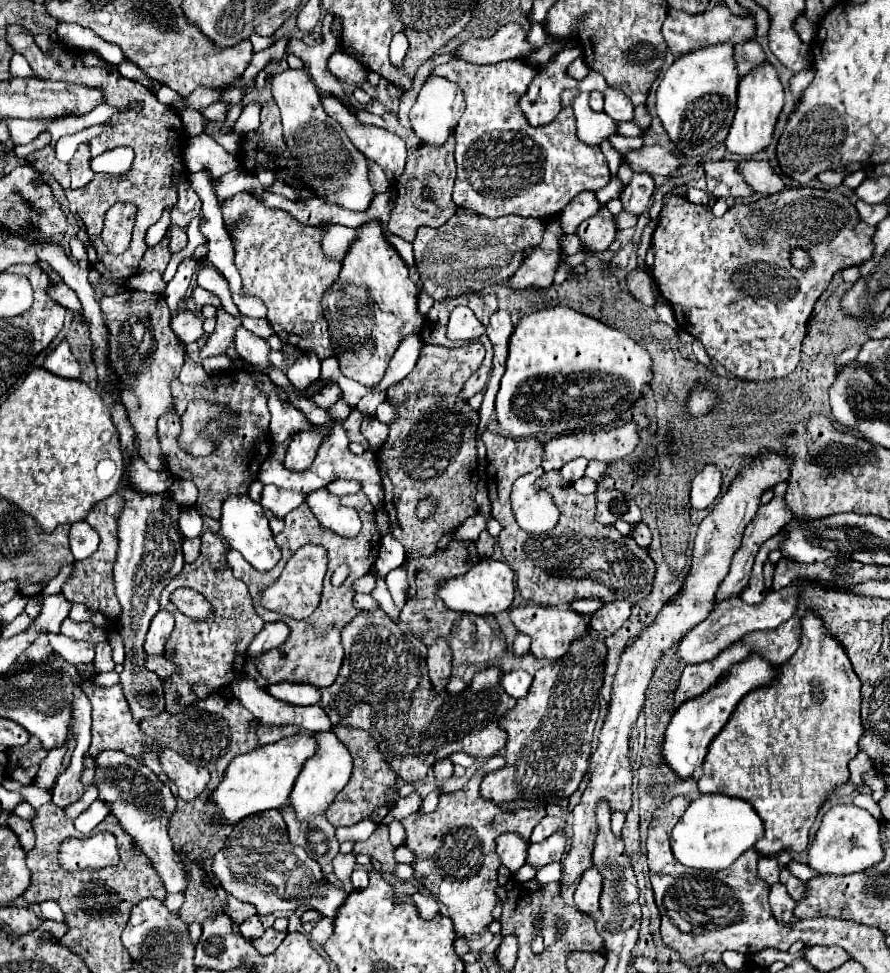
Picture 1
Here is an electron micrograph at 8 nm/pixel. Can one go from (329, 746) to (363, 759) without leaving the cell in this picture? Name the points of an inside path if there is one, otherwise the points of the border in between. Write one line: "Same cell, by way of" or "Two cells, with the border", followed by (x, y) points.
Two cells, with the border (325, 815), (326, 810), (332, 805), (336, 794), (348, 783), (353, 772), (351, 752), (344, 743), (338, 740), (338, 737), (333, 732)

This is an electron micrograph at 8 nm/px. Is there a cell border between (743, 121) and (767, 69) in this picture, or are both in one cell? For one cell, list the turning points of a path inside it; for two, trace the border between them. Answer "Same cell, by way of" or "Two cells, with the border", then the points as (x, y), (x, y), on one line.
Same cell, by way of (742, 121), (764, 88)

